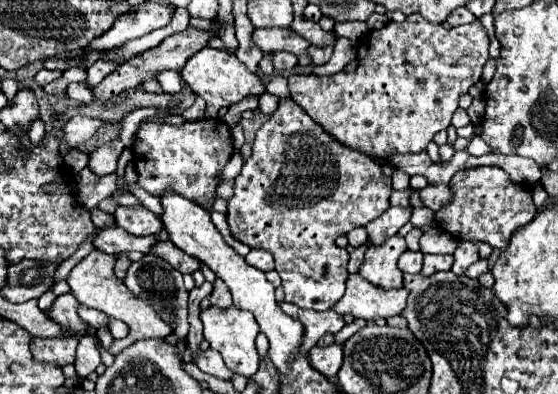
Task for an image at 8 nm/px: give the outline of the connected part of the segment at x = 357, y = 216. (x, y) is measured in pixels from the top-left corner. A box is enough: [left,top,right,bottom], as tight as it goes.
[226,98,392,310]

